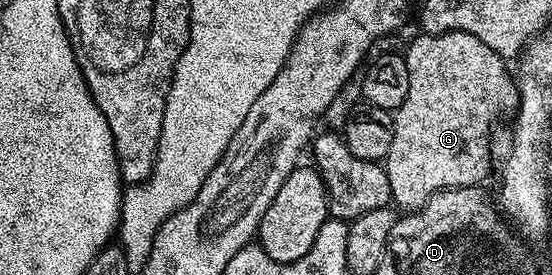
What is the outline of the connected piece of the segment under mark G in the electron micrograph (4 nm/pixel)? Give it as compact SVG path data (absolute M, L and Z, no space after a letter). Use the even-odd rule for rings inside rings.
M448 29L445 33L421 33L409 45L409 50L404 50L403 56L407 63L409 72L409 90L407 99L393 113L393 126L395 127L395 139L391 139L391 151L387 151L384 159L385 170L387 171L387 183L391 183L392 204L401 211L412 211L421 209L431 195L435 195L444 189L468 189L480 186L481 180L489 173L489 128L497 121L497 116L501 113L504 105L516 106L519 98L517 96L517 82L514 74L505 70L506 58L501 57L487 43L475 39L475 35L467 35L467 31L458 29Z

